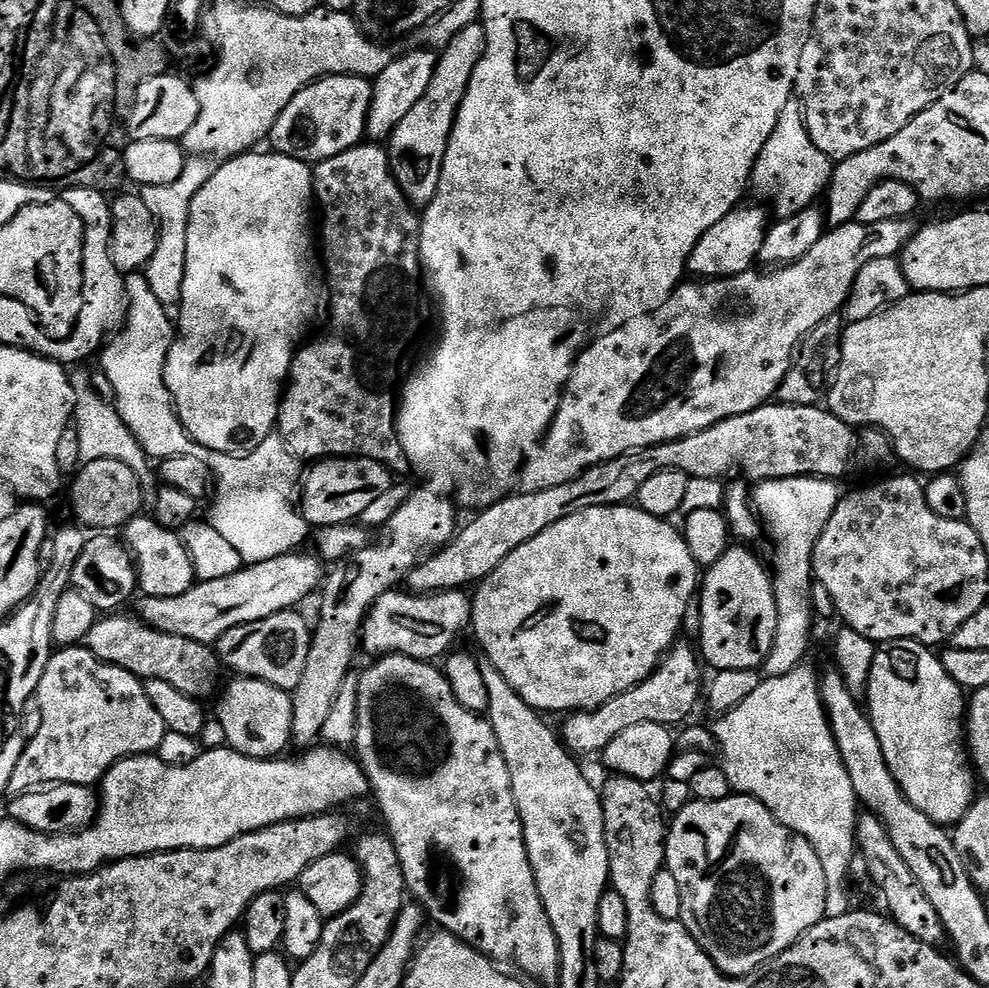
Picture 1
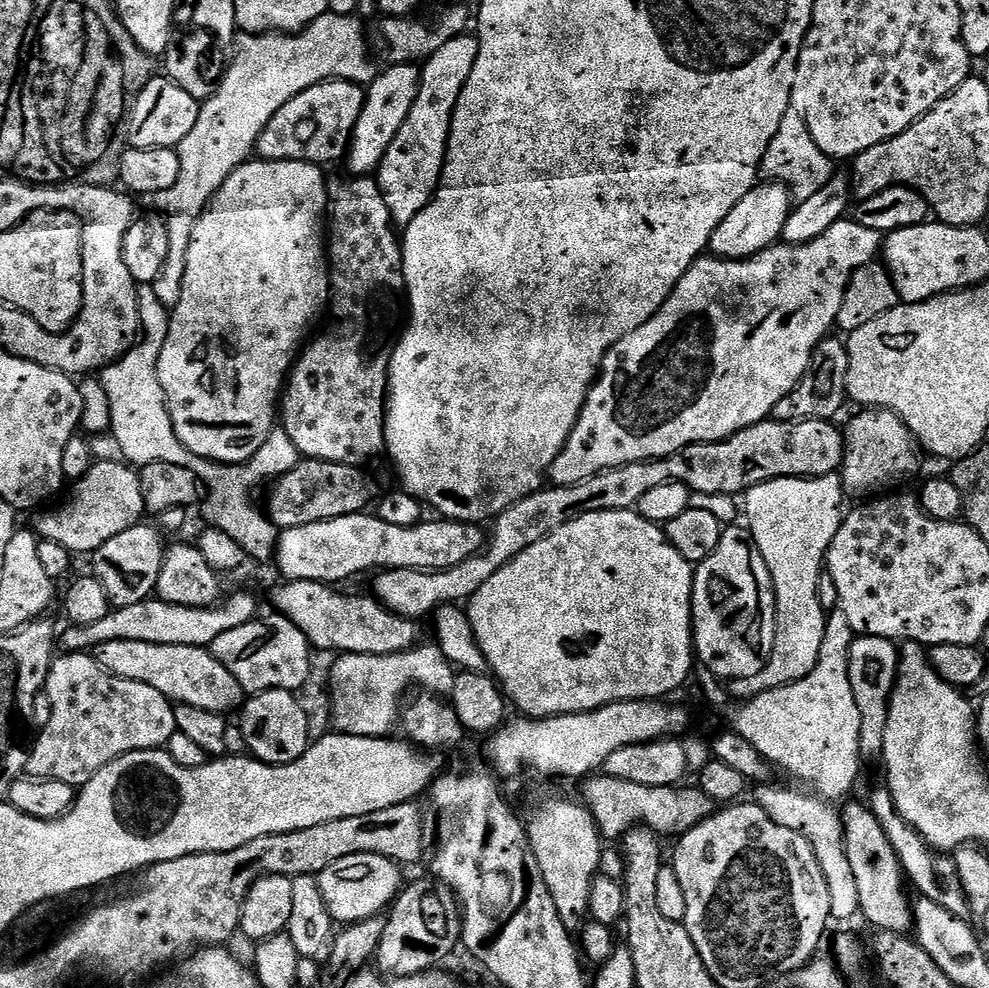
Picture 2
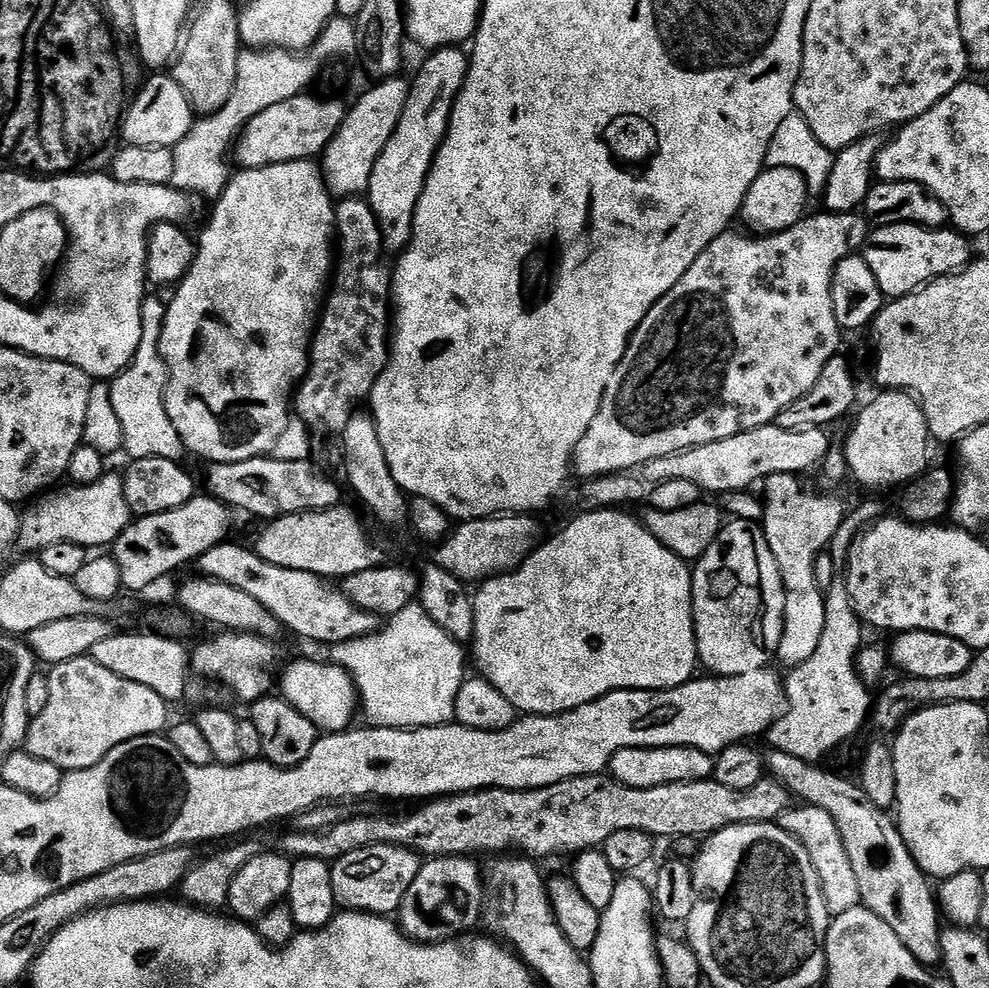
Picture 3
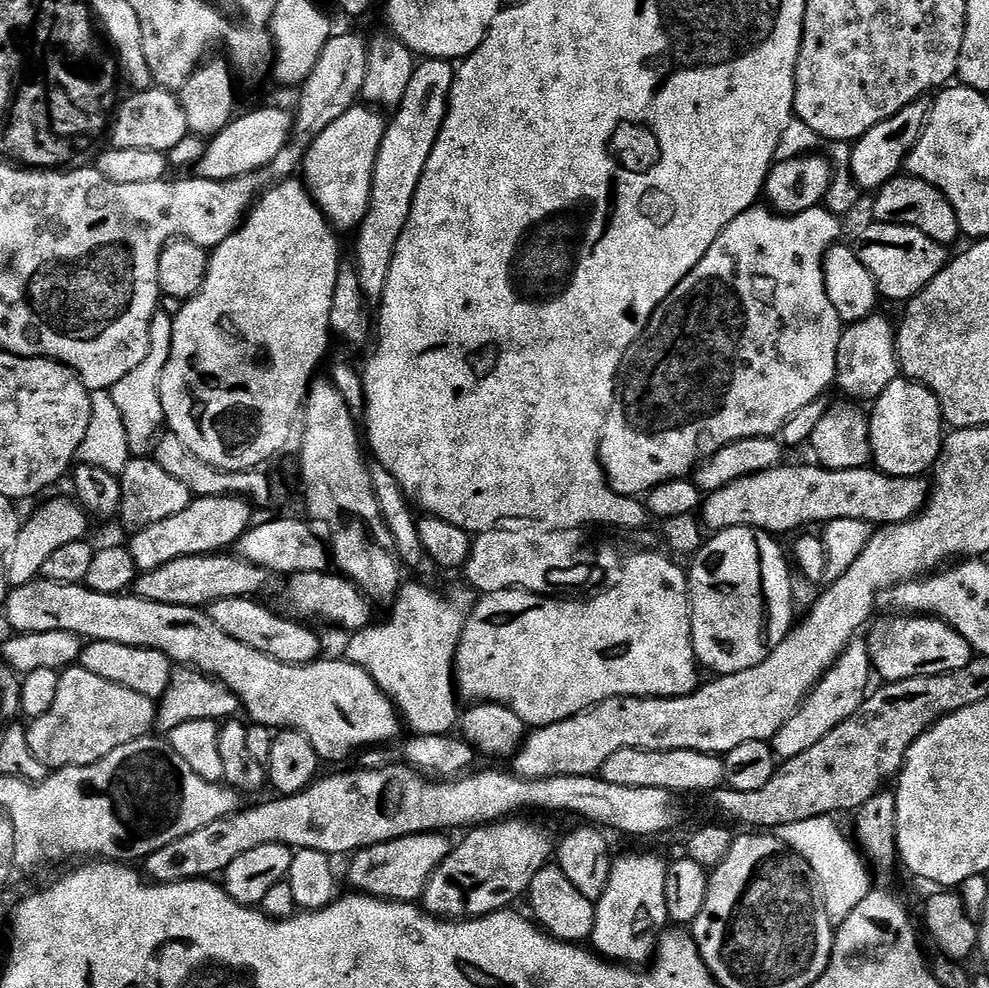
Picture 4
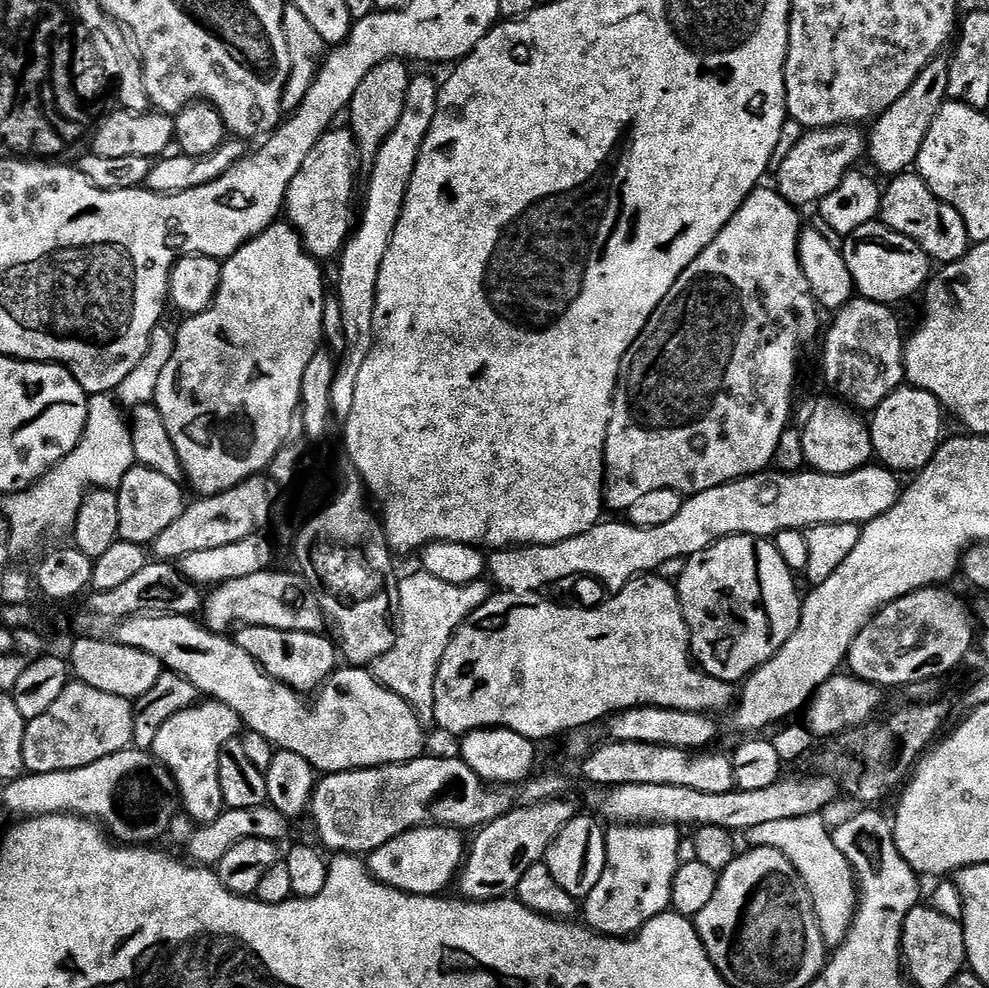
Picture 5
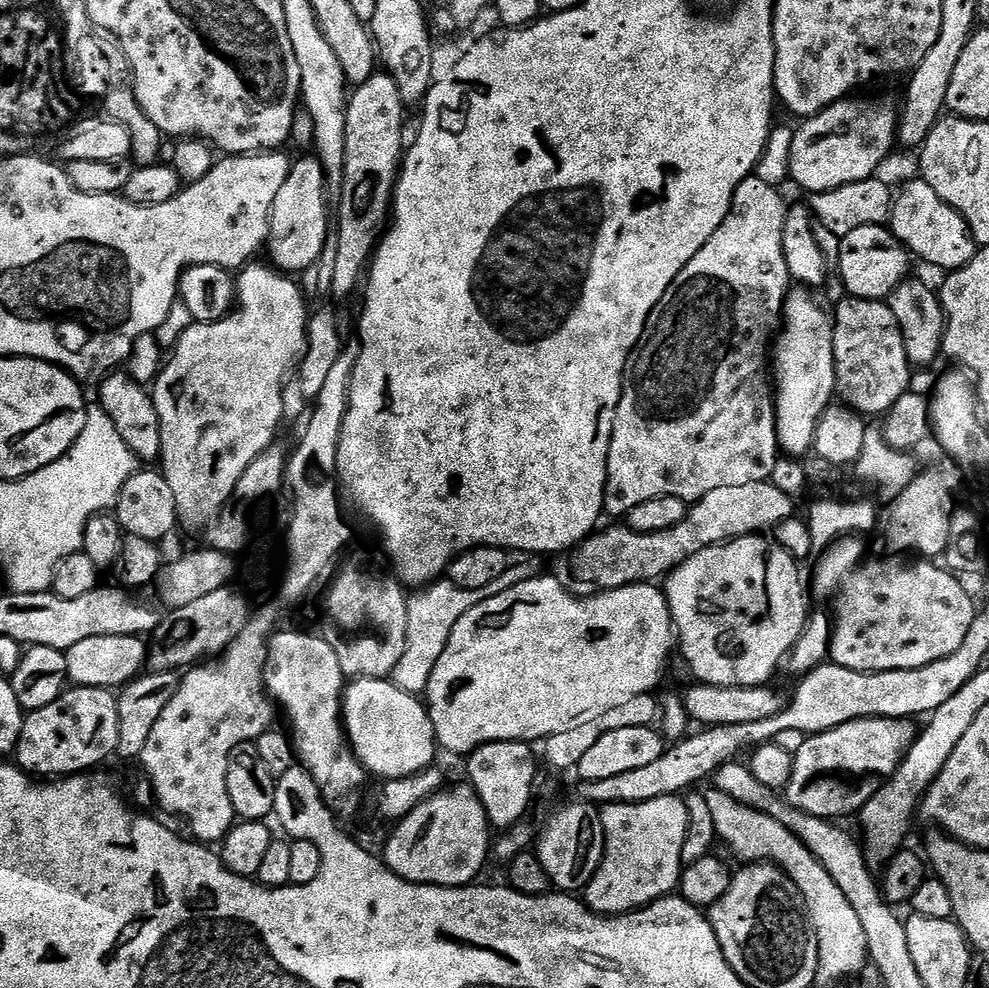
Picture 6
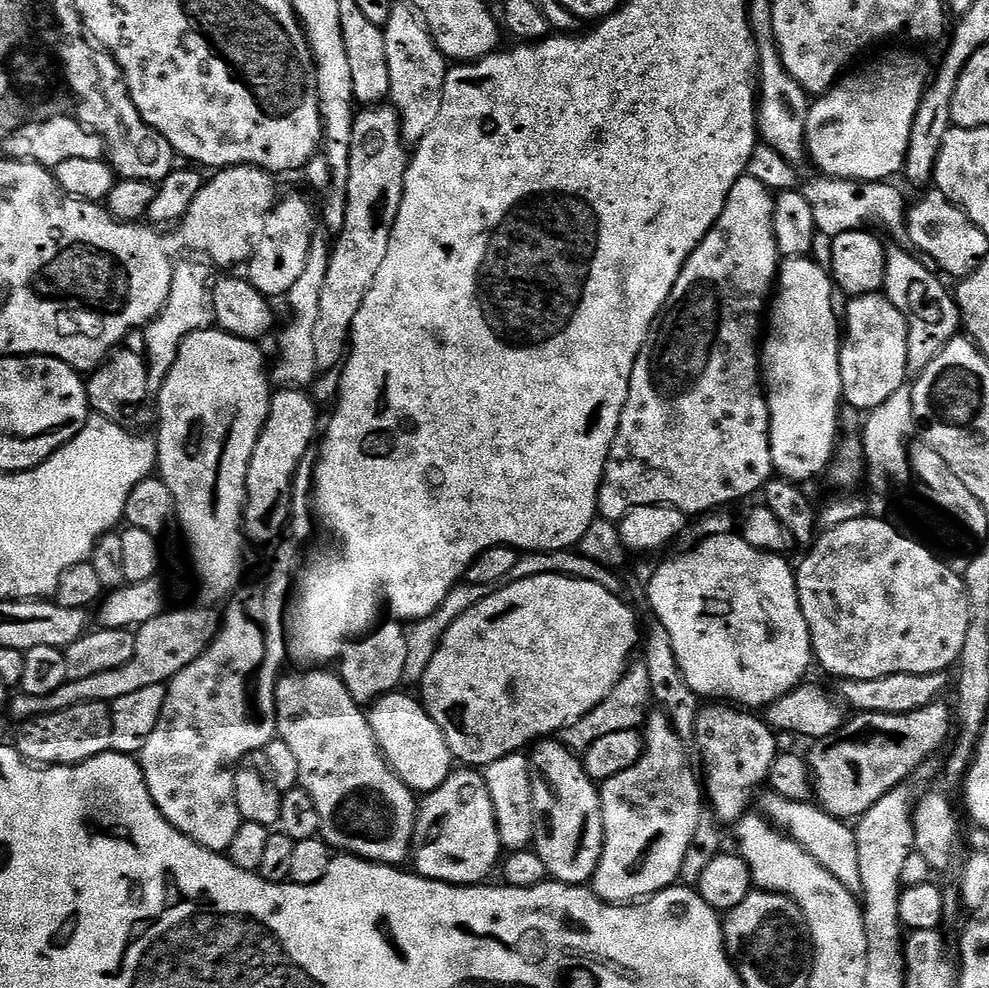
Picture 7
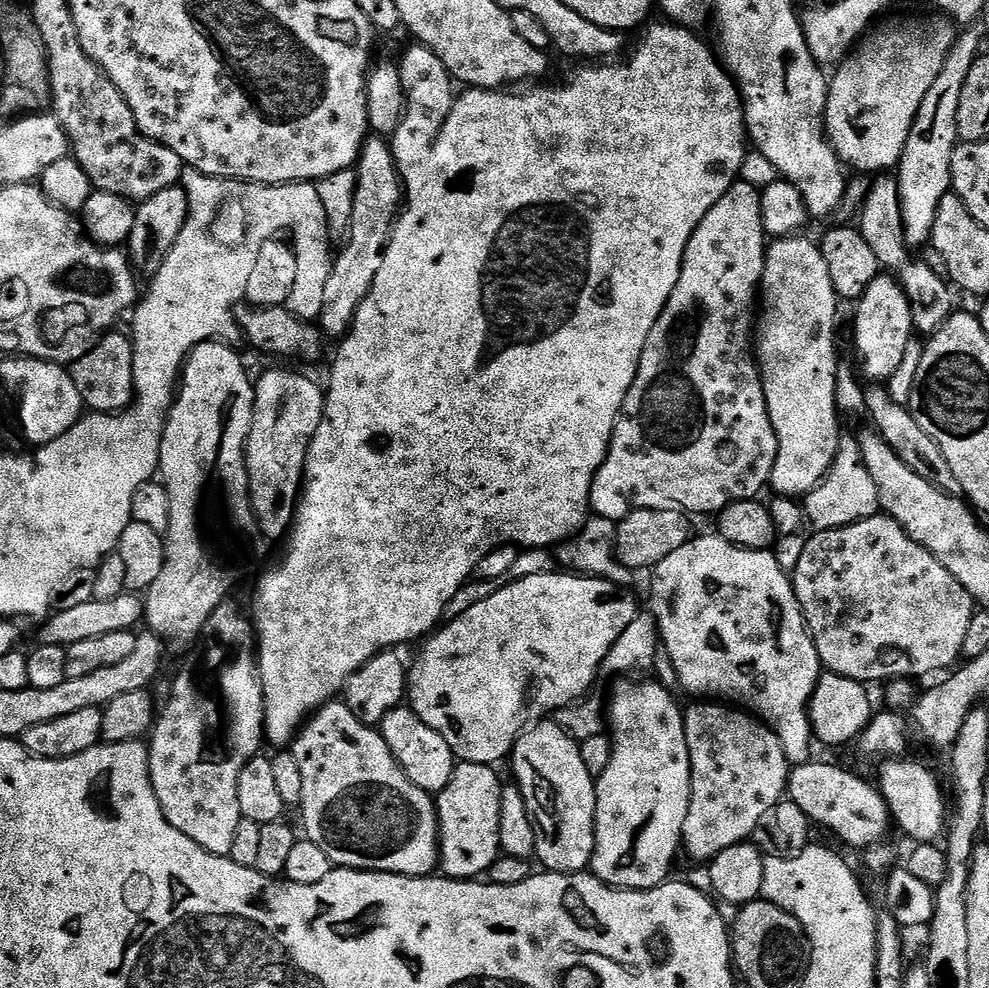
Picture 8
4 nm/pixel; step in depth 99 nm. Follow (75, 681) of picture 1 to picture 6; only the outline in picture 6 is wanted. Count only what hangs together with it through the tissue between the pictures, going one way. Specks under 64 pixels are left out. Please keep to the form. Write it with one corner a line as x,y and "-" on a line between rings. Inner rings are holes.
69,687
63,691
56,701
41,709
29,711
24,718
22,738
18,738
18,746
14,760
33,778
63,778
87,773
88,768
100,764
108,755
113,755
118,746
118,706
116,696
107,688

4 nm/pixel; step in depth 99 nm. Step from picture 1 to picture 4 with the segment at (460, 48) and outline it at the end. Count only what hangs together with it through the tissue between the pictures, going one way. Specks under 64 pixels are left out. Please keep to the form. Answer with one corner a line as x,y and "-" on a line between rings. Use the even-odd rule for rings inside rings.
423,59
411,75
402,102
387,123
373,170
368,213
355,233
356,277
364,299
369,302
379,301
386,290
390,262
394,258
398,238
410,218
414,194
429,160
430,150
440,133
454,76
455,69
449,61

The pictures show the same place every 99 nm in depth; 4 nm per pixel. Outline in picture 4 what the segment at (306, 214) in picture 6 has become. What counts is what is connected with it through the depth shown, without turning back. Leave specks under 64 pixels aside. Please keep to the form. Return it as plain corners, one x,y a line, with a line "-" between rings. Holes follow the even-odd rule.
362,104
353,105
314,140
304,155
301,173
305,188
328,223
341,233
351,233
368,213
373,170
388,123
381,116
377,109

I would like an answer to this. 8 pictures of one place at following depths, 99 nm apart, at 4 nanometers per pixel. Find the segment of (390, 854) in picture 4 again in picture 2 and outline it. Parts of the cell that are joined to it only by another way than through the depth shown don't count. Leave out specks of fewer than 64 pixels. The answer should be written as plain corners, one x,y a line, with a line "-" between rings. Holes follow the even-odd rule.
350,854
350,858
330,862
318,877
326,910
330,910
333,921
340,926
379,917
402,891
400,872
401,865
382,854

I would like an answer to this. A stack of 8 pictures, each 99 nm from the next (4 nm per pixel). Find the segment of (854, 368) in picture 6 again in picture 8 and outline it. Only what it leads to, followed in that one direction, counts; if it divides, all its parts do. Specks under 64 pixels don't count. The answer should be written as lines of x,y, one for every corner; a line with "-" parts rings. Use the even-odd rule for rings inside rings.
881,274
874,282
870,282
855,308
855,359
858,361
859,371
865,381
886,382
894,374
894,370
898,370
902,357
906,354
906,346
914,339
910,302
899,280
891,275

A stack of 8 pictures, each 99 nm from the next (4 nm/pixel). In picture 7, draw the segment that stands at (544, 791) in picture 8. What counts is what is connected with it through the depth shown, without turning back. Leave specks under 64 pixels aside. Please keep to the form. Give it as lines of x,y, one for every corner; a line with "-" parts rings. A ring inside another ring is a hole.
556,738
541,739
531,749
530,778
536,811
534,851
546,862
546,870
553,881
587,885
596,873
604,849
597,781
586,774
583,759

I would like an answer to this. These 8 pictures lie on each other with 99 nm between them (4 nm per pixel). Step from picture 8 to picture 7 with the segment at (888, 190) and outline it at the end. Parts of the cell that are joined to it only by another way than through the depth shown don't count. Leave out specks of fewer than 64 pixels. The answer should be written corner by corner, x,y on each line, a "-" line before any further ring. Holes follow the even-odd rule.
892,246
885,251
884,257
886,274
882,292
901,312
902,318
906,318
906,366
909,377
915,378
926,370
926,366
930,366
930,362
934,362
934,358
938,358
938,354
942,354
944,347
961,331
960,308
950,288
939,280
941,277
919,255

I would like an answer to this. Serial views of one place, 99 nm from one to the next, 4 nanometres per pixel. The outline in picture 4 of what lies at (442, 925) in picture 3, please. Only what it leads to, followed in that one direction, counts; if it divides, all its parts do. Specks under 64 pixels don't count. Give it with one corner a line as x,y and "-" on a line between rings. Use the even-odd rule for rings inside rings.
505,818
495,824
485,824
483,826
477,826
467,833
468,836
461,844
457,843
449,852
446,859
438,865
432,872
432,877
426,882
424,887
424,894
422,897
422,907
429,916
439,916
441,920
475,920
477,916
488,916
491,912
505,911
516,899
523,897
528,891
530,882
534,882
534,874
538,874
538,870
542,870
542,866
546,866
554,856
554,839
540,824
531,824
528,820
522,820
526,818

